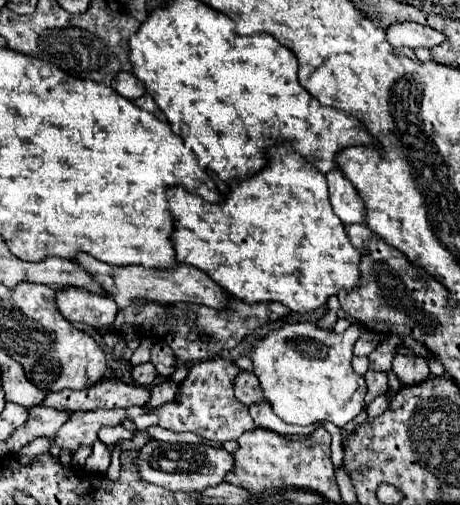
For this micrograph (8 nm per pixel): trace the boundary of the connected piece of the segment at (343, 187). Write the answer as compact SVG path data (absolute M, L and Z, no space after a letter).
M333 168L327 172L327 182L329 182L329 200L333 206L333 212L341 218L343 224L363 224L363 202L357 194L357 190L349 184L349 180L343 176L341 170Z

